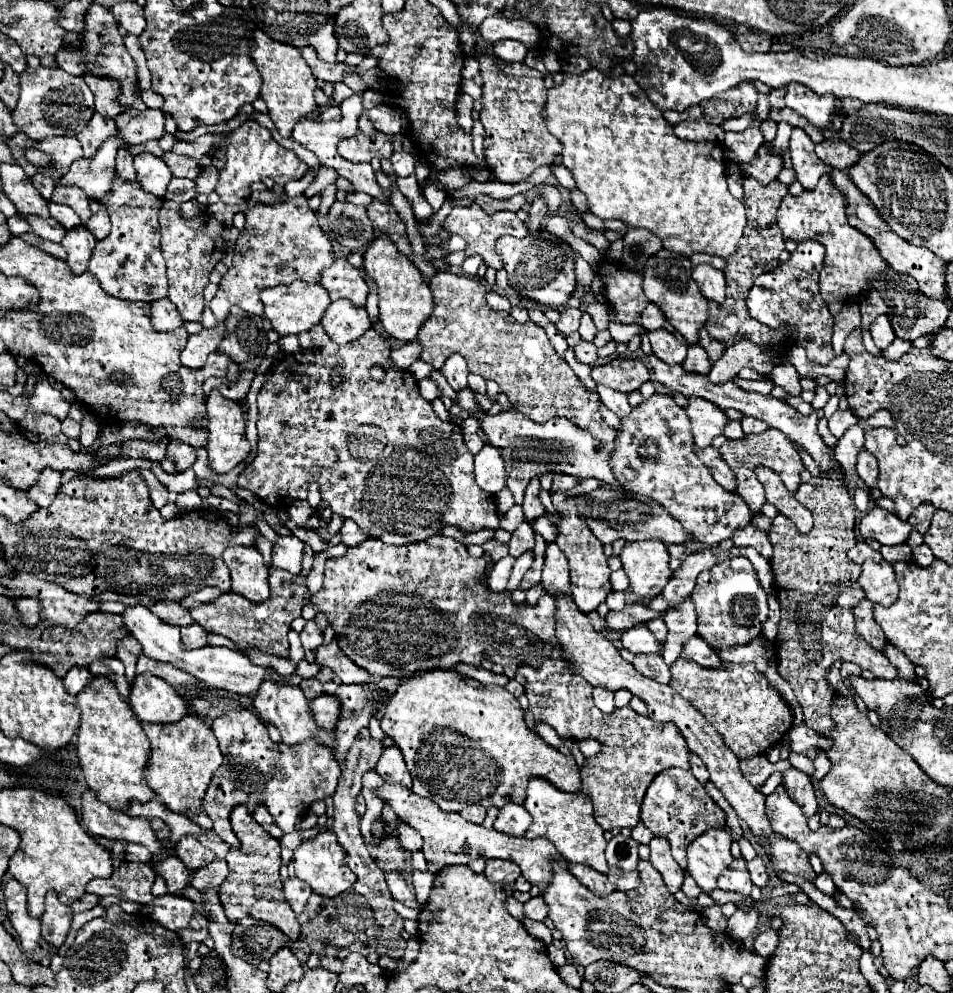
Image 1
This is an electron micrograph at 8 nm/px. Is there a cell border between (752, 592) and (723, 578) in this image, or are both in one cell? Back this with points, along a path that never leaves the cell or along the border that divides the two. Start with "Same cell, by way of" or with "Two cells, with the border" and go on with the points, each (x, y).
Same cell, by way of (738, 585)

